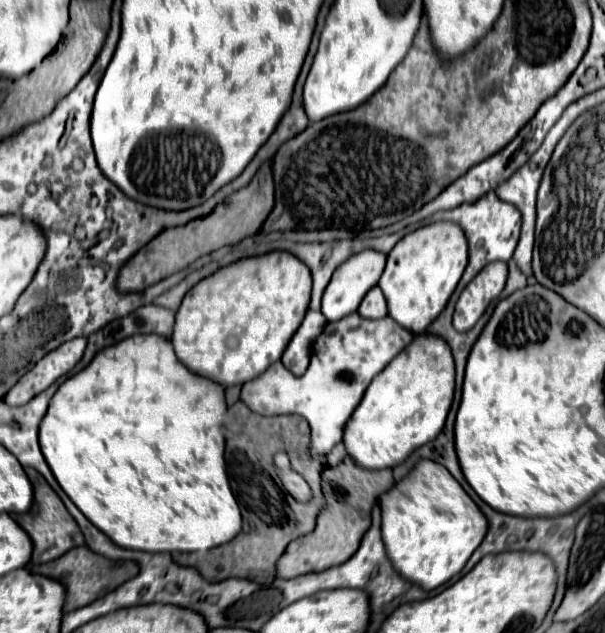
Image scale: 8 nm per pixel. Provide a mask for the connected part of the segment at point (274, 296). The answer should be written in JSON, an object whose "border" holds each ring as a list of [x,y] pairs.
{"border":[[[285,251],[221,267],[185,295],[171,337],[175,353],[197,375],[215,379],[225,387],[245,383],[281,359],[307,313],[309,293],[309,267]]]}

